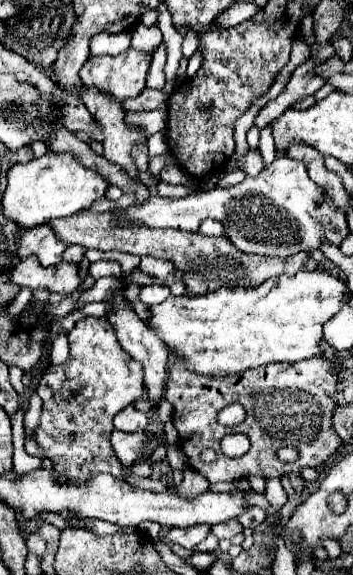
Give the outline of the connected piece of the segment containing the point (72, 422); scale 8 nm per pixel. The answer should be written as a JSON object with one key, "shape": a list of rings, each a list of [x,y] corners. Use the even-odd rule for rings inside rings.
{"shape":[[[85,319],[77,323],[69,333],[69,359],[63,365],[51,365],[45,375],[41,377],[37,395],[43,401],[41,421],[35,429],[35,443],[43,449],[43,455],[53,461],[55,479],[71,481],[71,483],[85,483],[99,473],[111,473],[117,479],[125,479],[127,473],[119,463],[109,439],[113,433],[113,417],[125,409],[127,405],[135,403],[145,391],[143,385],[143,371],[135,359],[131,359],[115,339],[115,329],[107,319]]]}

